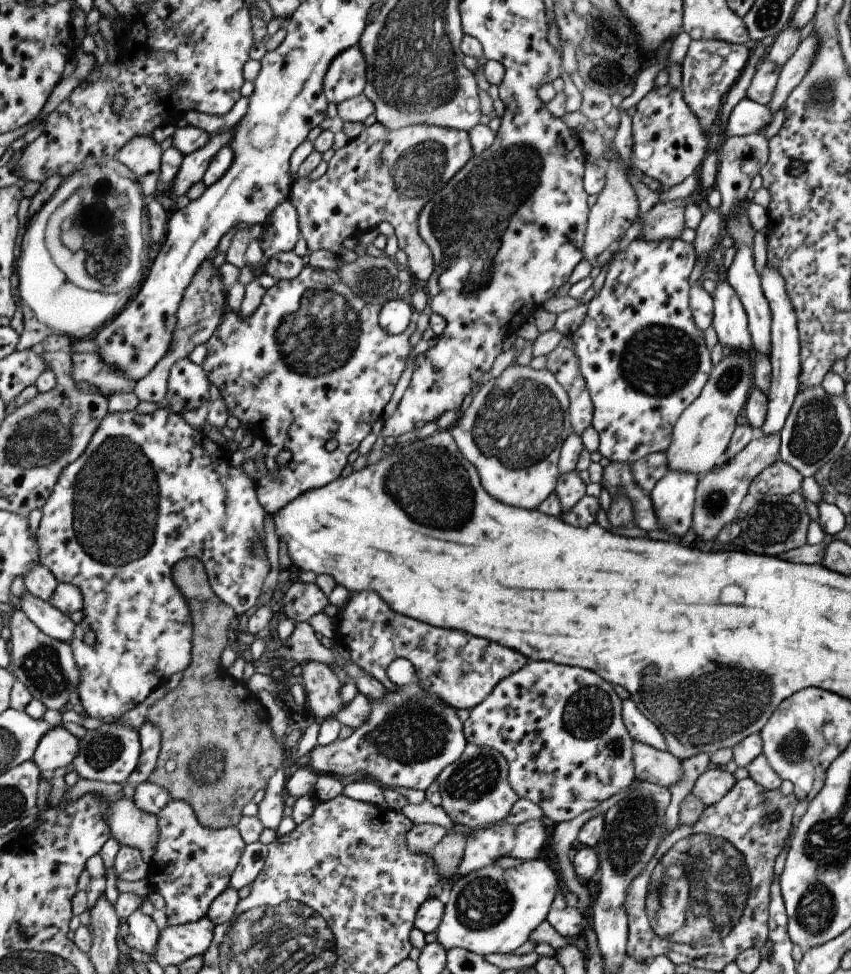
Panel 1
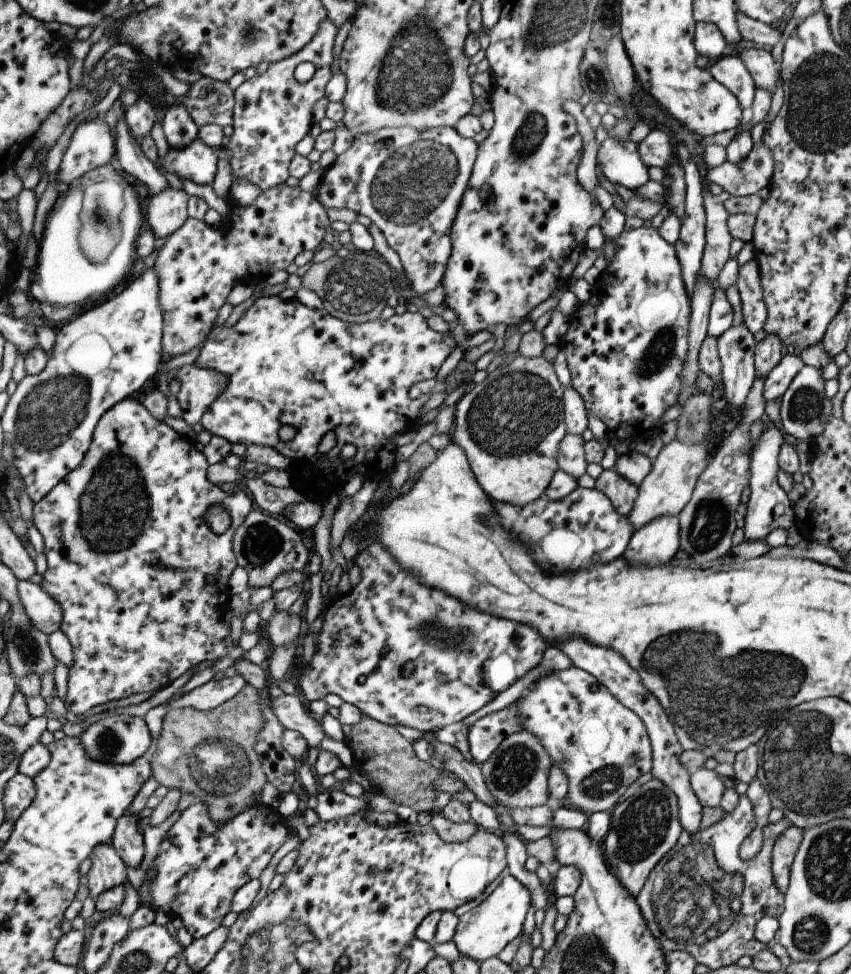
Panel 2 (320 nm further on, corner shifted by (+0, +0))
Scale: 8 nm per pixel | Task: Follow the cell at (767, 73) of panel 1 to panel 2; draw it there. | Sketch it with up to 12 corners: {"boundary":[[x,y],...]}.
{"boundary":[[721,55],[708,71],[750,106],[754,82],[737,55]]}

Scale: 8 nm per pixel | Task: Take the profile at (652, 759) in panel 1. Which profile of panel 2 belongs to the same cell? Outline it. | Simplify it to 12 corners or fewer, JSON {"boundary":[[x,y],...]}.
{"boundary":[[702,766],[688,781],[702,807],[717,807],[726,780]]}

